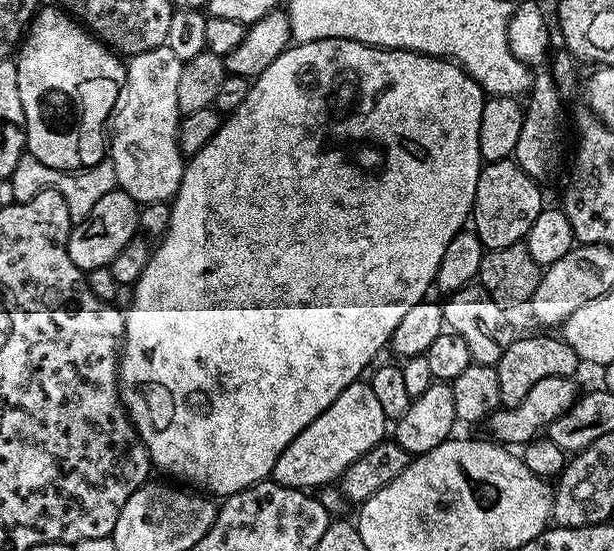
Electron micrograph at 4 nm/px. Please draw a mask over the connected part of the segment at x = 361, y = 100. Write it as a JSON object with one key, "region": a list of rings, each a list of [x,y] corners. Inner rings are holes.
{"region":[[[319,39],[309,43],[289,45],[282,54],[274,57],[274,61],[270,61],[270,65],[266,65],[263,73],[251,80],[246,93],[246,101],[242,101],[242,105],[238,105],[238,109],[230,112],[221,122],[218,133],[210,137],[210,145],[206,145],[206,149],[202,149],[197,155],[187,160],[180,188],[176,190],[170,203],[172,216],[166,237],[150,257],[150,265],[146,265],[146,270],[142,273],[140,280],[131,288],[132,304],[126,307],[124,345],[120,353],[120,398],[123,399],[124,407],[128,410],[129,417],[132,418],[132,424],[136,426],[136,434],[146,445],[148,455],[152,459],[152,466],[157,472],[165,471],[166,474],[173,475],[173,477],[168,476],[173,480],[183,481],[189,488],[199,489],[212,497],[227,497],[247,487],[253,487],[255,483],[263,483],[271,476],[274,465],[278,457],[282,457],[286,445],[290,445],[290,441],[294,441],[294,437],[298,437],[298,433],[302,433],[302,429],[306,429],[306,425],[310,425],[314,417],[326,413],[326,409],[334,405],[334,397],[338,397],[338,393],[342,393],[346,385],[360,379],[362,369],[370,365],[374,353],[389,346],[394,329],[398,329],[398,321],[402,321],[402,316],[413,305],[425,302],[427,295],[424,294],[427,293],[428,286],[430,289],[436,282],[436,274],[443,254],[446,253],[446,245],[449,245],[459,231],[465,230],[469,222],[482,166],[479,153],[479,125],[482,122],[485,100],[484,90],[451,59],[419,55],[416,51],[394,51],[382,47],[371,47],[349,39]]]}

